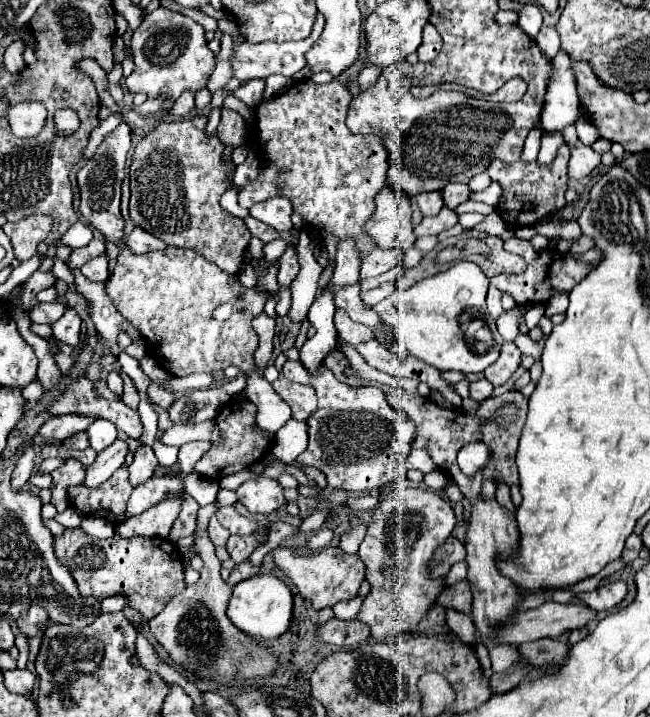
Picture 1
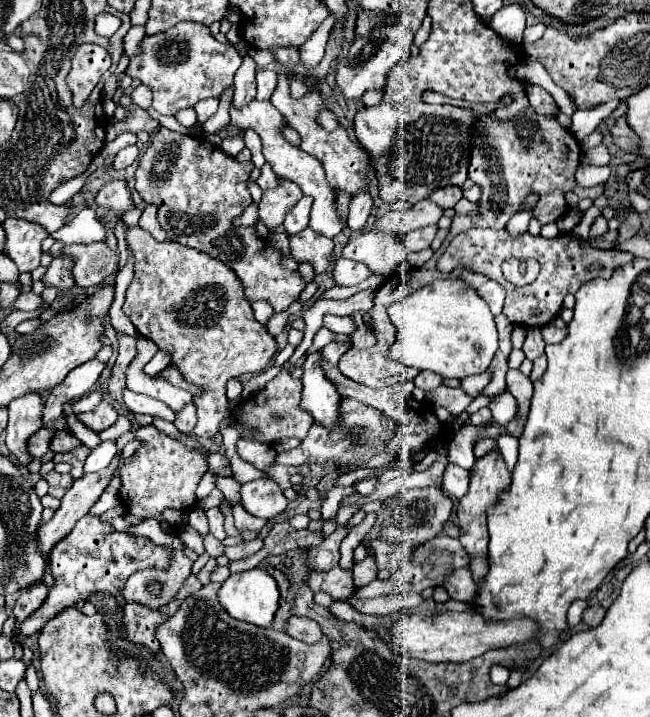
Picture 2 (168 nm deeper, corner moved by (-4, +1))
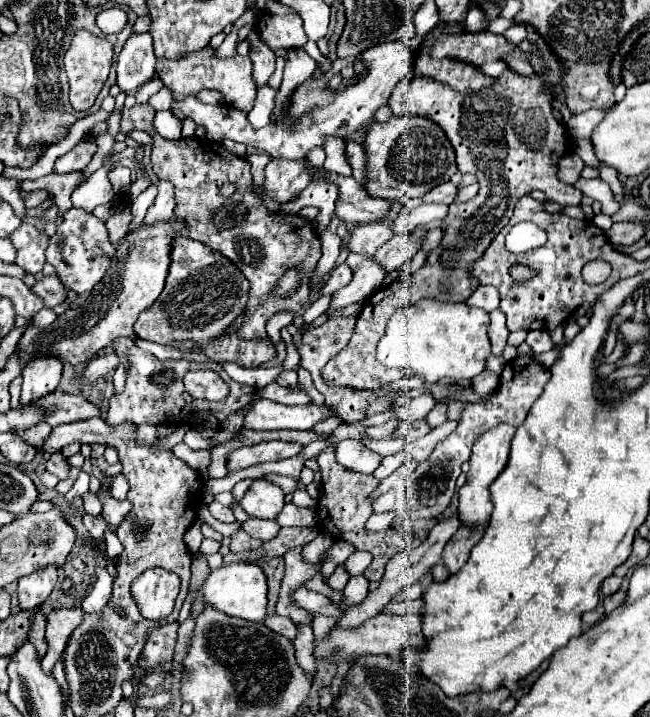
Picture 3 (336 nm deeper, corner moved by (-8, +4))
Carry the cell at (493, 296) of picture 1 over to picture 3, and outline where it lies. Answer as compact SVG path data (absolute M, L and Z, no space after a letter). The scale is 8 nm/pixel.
M479 286L467 300L469 306L477 306L485 312L493 312L499 308L499 292L495 286Z

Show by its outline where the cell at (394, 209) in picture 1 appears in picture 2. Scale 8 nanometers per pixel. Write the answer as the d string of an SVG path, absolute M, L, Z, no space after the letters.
M363 231L359 237L351 237L347 247L343 249L343 257L365 263L377 275L389 275L391 269L407 257L407 247L401 241L401 235L385 235L383 231Z

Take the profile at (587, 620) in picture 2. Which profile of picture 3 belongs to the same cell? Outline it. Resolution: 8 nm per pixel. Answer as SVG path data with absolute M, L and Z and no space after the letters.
M629 572L629 574L625 576L625 582L623 582L621 590L618 590L615 594L604 599L603 608L605 611L605 615L610 614L615 608L625 602L627 594L627 584L629 584L629 576L631 576L631 572Z

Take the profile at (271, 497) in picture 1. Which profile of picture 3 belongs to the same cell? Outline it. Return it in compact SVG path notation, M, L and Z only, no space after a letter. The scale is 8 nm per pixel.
M259 478L253 482L253 486L247 490L239 504L253 518L277 518L277 514L285 506L283 498L285 494L277 484Z

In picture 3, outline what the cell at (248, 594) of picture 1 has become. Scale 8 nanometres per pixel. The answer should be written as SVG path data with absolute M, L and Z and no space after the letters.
M239 562L239 564L219 566L209 572L201 590L203 590L203 602L217 608L219 612L225 612L227 616L261 622L267 614L265 610L267 608L267 578L257 564Z

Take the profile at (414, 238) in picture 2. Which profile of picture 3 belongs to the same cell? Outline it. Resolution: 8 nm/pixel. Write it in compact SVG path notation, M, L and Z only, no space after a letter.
M415 228L413 232L409 234L403 234L403 236L393 236L389 242L385 242L375 254L375 262L379 262L381 266L387 268L387 272L393 272L397 270L401 264L409 262L419 250L421 250L421 236L425 234L427 230L423 228Z

